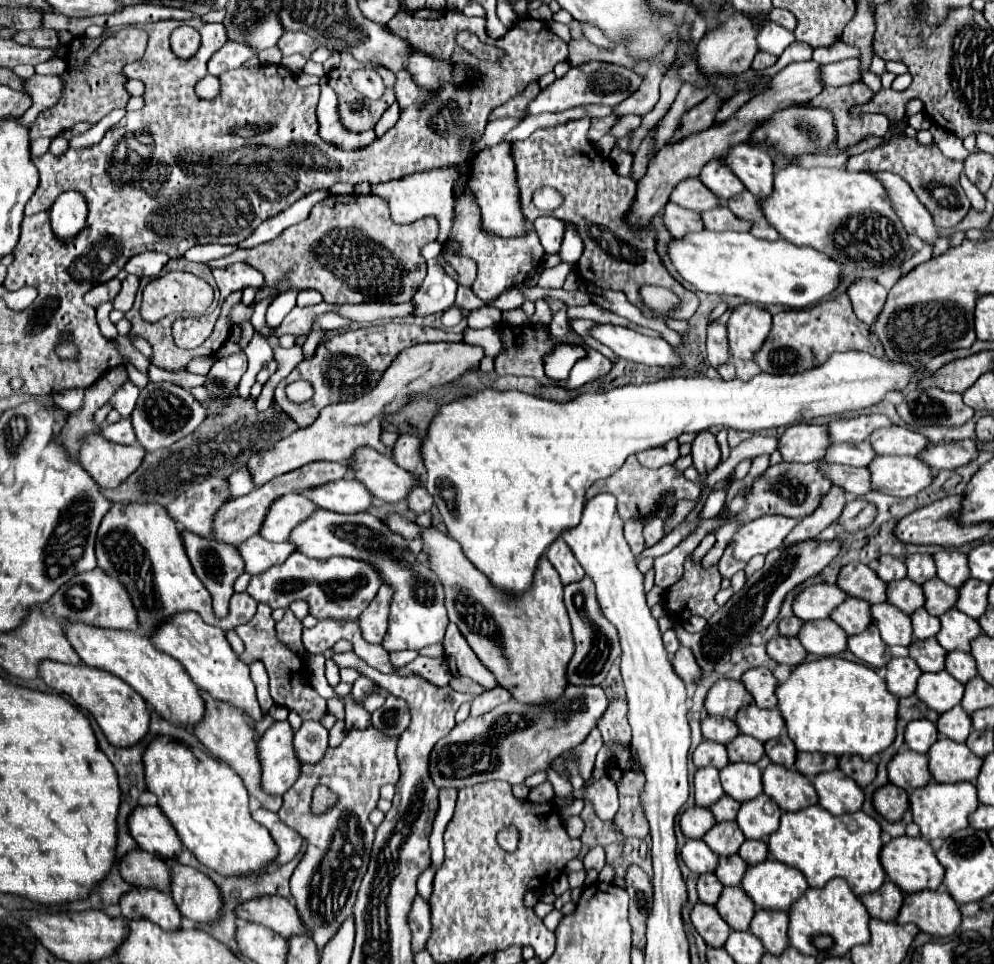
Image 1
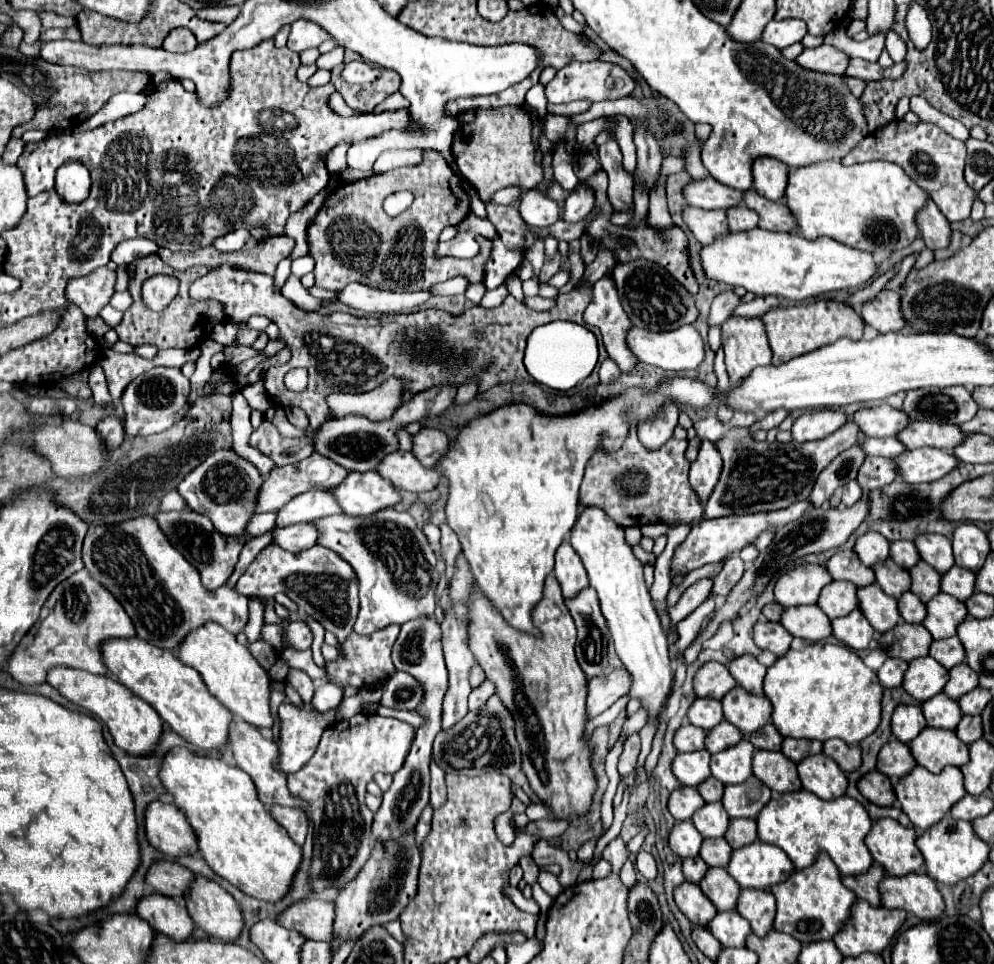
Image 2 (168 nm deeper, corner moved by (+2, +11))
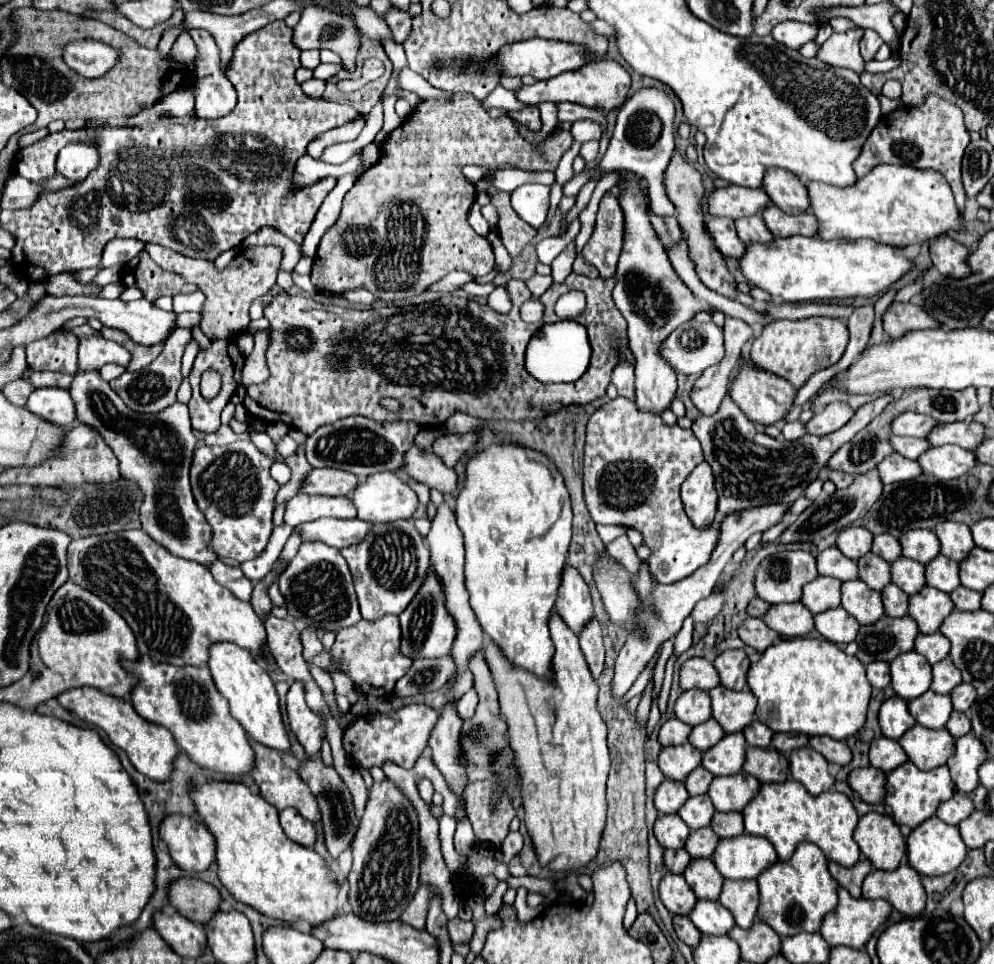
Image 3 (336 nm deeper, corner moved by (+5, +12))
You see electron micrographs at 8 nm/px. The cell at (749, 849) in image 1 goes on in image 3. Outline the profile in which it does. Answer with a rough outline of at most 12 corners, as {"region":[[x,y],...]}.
{"region":[[716,811],[710,823],[718,837],[744,833],[742,813]]}

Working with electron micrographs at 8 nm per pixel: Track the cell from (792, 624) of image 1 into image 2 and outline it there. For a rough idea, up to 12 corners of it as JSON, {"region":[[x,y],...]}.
{"region":[[779,602],[763,608],[763,616],[769,622],[779,622],[785,608]]}

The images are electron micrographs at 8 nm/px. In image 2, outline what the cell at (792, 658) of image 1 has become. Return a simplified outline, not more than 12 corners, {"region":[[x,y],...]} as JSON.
{"region":[[757,622],[753,640],[781,658],[793,636],[779,622]]}

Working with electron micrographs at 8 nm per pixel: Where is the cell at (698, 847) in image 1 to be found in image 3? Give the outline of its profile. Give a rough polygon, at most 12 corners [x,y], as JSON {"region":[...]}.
{"region":[[658,815],[654,835],[664,849],[680,849],[690,829],[678,815]]}

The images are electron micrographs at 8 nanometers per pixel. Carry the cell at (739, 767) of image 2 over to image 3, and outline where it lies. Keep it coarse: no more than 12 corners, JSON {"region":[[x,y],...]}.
{"region":[[726,733],[702,753],[712,775],[734,775],[744,765],[746,739]]}

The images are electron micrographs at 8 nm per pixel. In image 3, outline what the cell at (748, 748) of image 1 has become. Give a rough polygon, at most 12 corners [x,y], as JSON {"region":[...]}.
{"region":[[716,721],[692,727],[688,743],[700,751],[716,745],[724,731]]}

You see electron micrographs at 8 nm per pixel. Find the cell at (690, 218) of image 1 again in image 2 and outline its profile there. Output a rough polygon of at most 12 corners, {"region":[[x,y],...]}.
{"region":[[683,206],[683,222],[701,244],[729,232],[725,210]]}

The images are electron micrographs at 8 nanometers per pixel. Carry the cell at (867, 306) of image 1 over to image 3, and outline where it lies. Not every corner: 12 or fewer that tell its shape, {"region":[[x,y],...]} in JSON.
{"region":[[894,303],[884,313],[884,331],[900,339],[910,331],[940,327],[912,303]]}

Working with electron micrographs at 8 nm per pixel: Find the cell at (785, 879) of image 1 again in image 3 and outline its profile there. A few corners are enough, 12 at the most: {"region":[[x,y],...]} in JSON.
{"region":[[750,833],[720,839],[714,865],[726,879],[756,879],[776,859]]}

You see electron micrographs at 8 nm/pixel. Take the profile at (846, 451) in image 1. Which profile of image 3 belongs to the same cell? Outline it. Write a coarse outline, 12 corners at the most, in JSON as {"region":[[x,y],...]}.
{"region":[[892,437],[896,453],[918,459],[932,445],[918,437]]}

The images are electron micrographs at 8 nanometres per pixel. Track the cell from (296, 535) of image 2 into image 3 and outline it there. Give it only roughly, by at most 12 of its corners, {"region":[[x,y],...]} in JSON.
{"region":[[318,519],[298,525],[302,541],[332,547],[360,543],[372,523]]}

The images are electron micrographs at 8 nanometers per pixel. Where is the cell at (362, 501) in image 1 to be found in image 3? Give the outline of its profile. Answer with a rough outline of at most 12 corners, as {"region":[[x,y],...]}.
{"region":[[376,473],[350,499],[358,519],[412,519],[420,503],[398,473]]}

